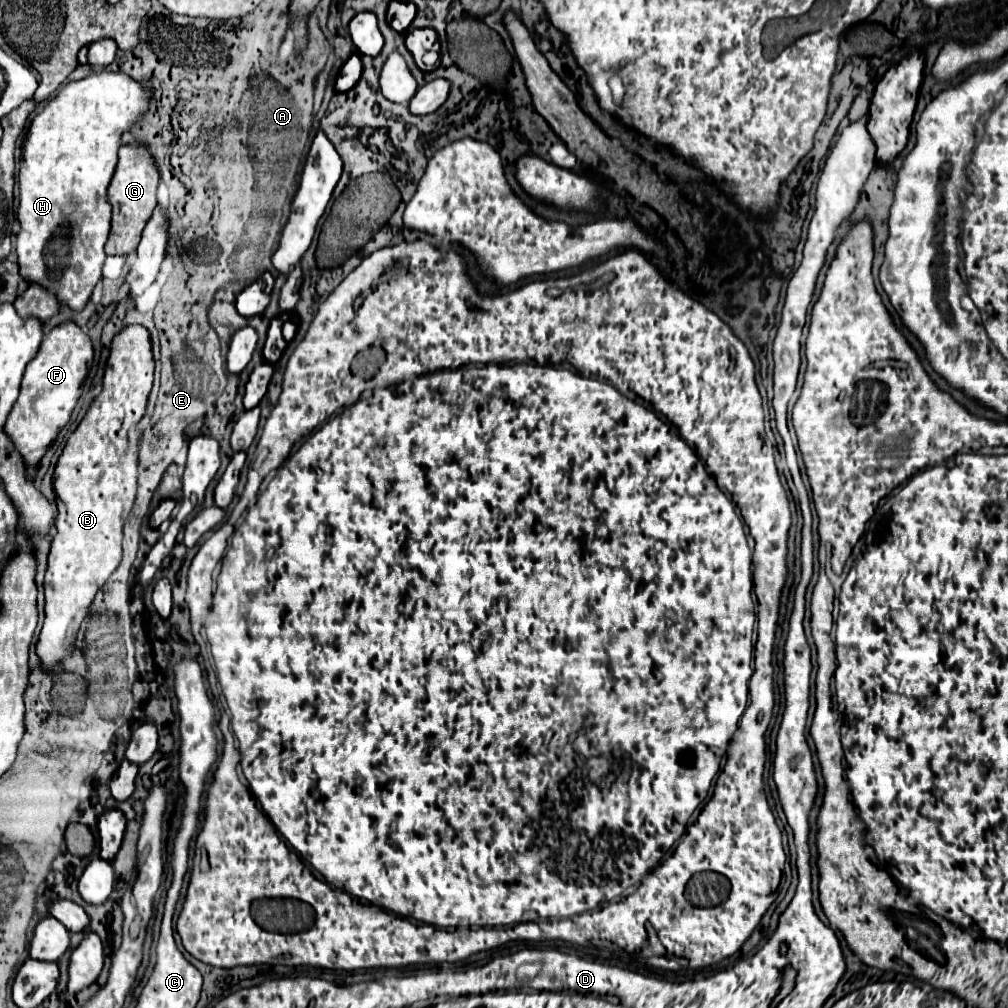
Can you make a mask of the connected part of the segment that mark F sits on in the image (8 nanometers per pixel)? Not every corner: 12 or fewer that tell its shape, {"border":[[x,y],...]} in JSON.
{"border":[[74,322],[28,362],[4,432],[38,482],[94,350]]}

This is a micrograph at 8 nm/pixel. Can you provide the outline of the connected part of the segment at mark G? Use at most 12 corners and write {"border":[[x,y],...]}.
{"border":[[124,144],[110,182],[108,256],[132,256],[156,208],[148,148]]}

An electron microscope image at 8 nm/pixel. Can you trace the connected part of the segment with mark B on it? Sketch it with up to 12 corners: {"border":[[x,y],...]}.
{"border":[[112,340],[102,392],[54,470],[36,644],[72,654],[122,560],[154,358]]}

